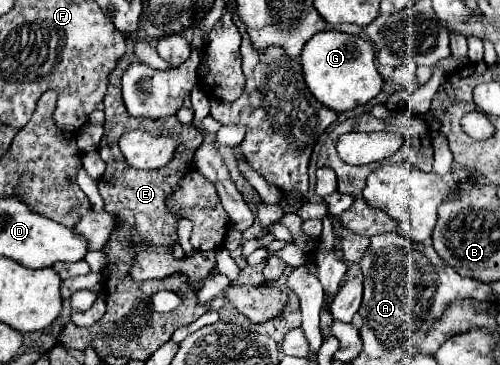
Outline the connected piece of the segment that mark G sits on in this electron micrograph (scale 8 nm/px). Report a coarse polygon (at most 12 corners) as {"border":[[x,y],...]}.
{"border":[[323,31],[301,53],[309,91],[343,113],[379,95],[371,41]]}

